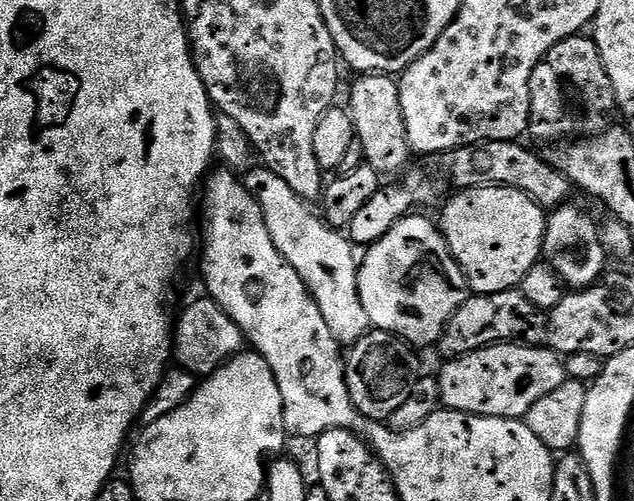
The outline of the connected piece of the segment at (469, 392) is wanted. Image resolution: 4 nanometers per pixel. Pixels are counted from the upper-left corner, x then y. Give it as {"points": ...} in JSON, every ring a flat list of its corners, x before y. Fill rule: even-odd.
{"points":[[515,342,491,344,445,364,448,365,438,372,441,405,449,412,468,412,472,416,527,417,530,406,538,398,546,398,550,390,558,390,566,378,560,353,547,346]]}

